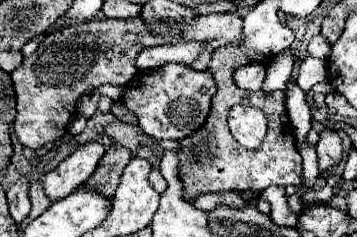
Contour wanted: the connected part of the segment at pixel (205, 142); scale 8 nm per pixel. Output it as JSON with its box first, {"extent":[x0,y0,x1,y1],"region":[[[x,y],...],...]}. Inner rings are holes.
{"extent":[180,46,302,202],"region":[[[222,46],[212,52],[212,60],[208,64],[208,70],[216,78],[218,92],[212,98],[212,110],[206,120],[206,126],[202,126],[192,136],[180,140],[180,168],[184,176],[184,198],[190,202],[196,196],[208,194],[208,192],[224,192],[224,190],[250,190],[250,192],[262,192],[268,186],[302,186],[302,158],[296,150],[294,132],[284,108],[284,92],[248,92],[234,84],[234,70],[242,68],[242,64],[258,62],[260,56],[252,52],[244,52],[236,46]],[[234,104],[252,104],[262,108],[262,112],[268,118],[268,134],[258,150],[244,150],[228,130],[226,116],[228,110]]]}

